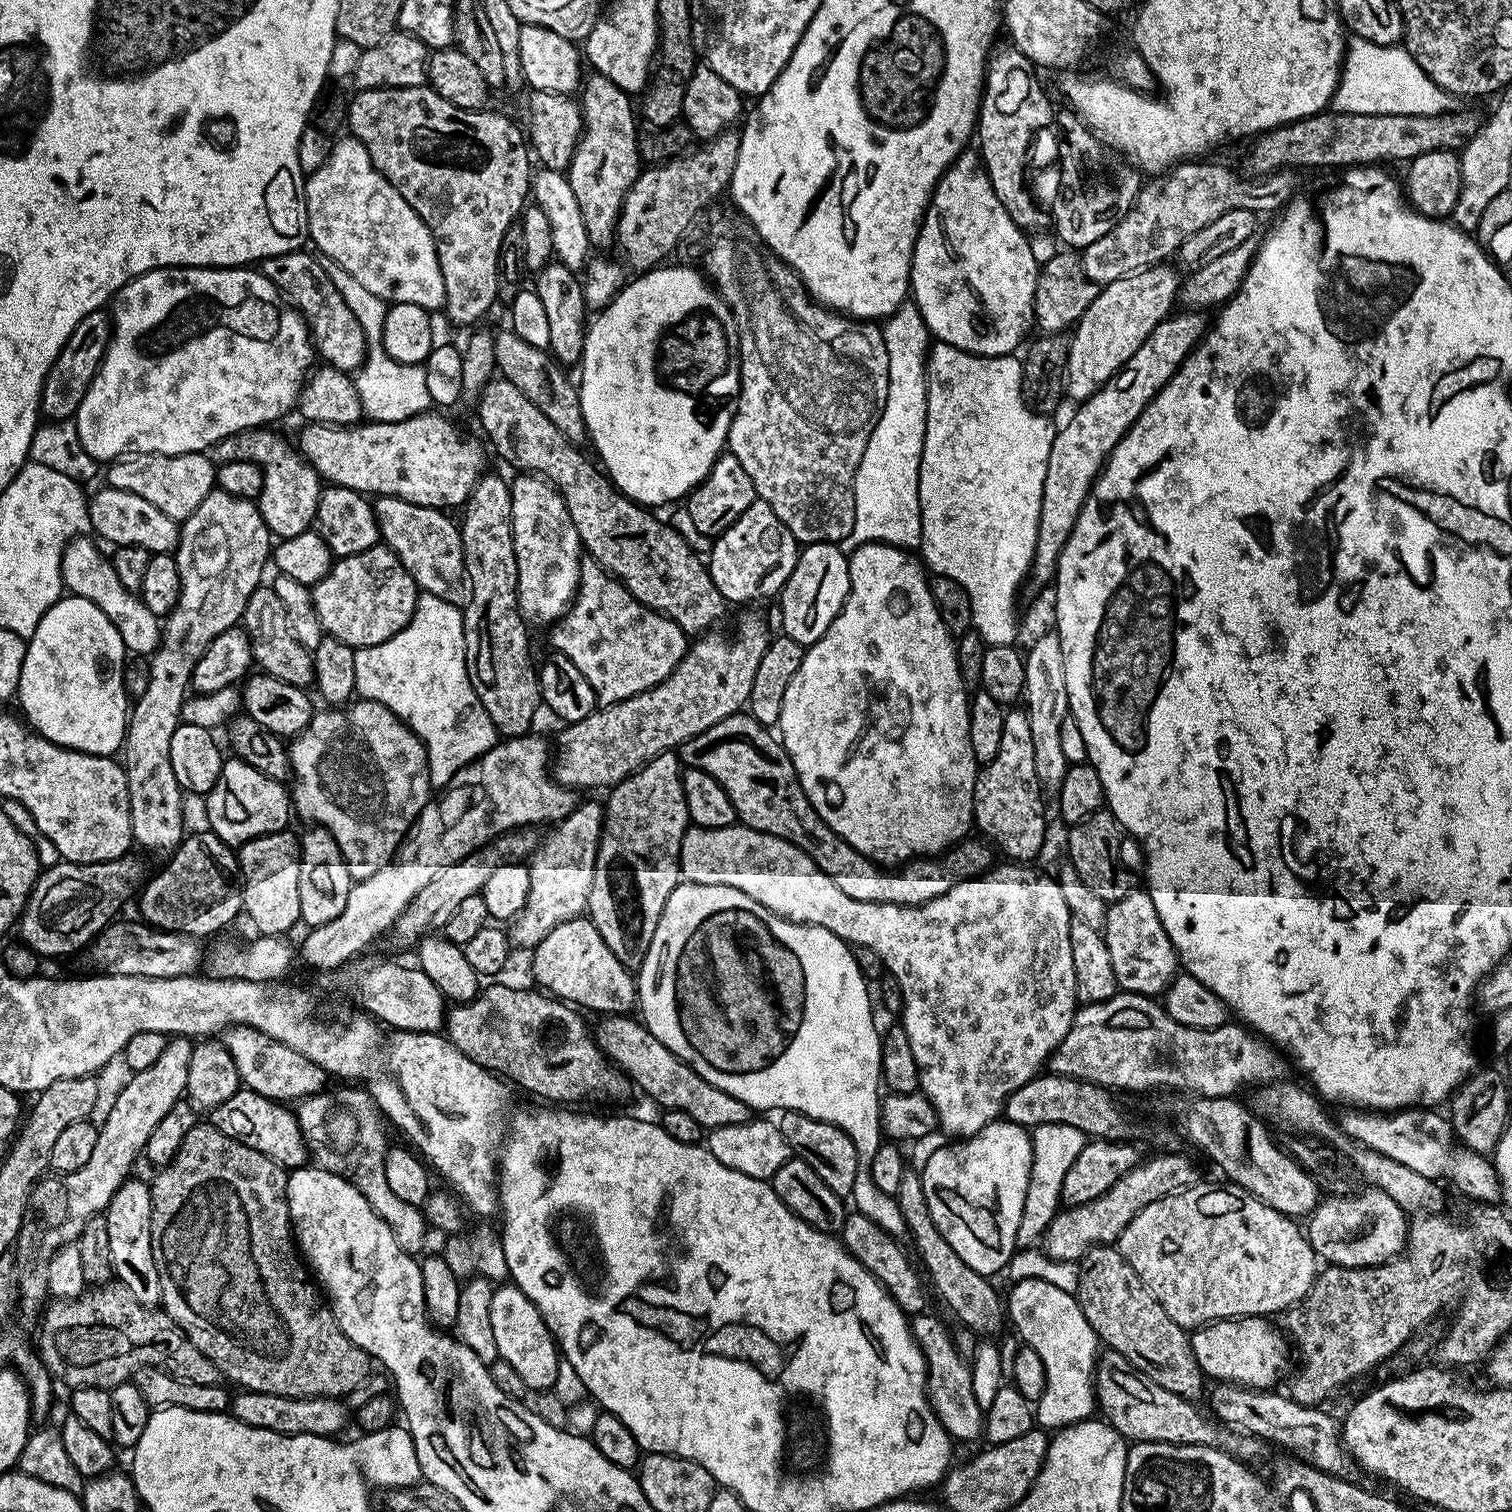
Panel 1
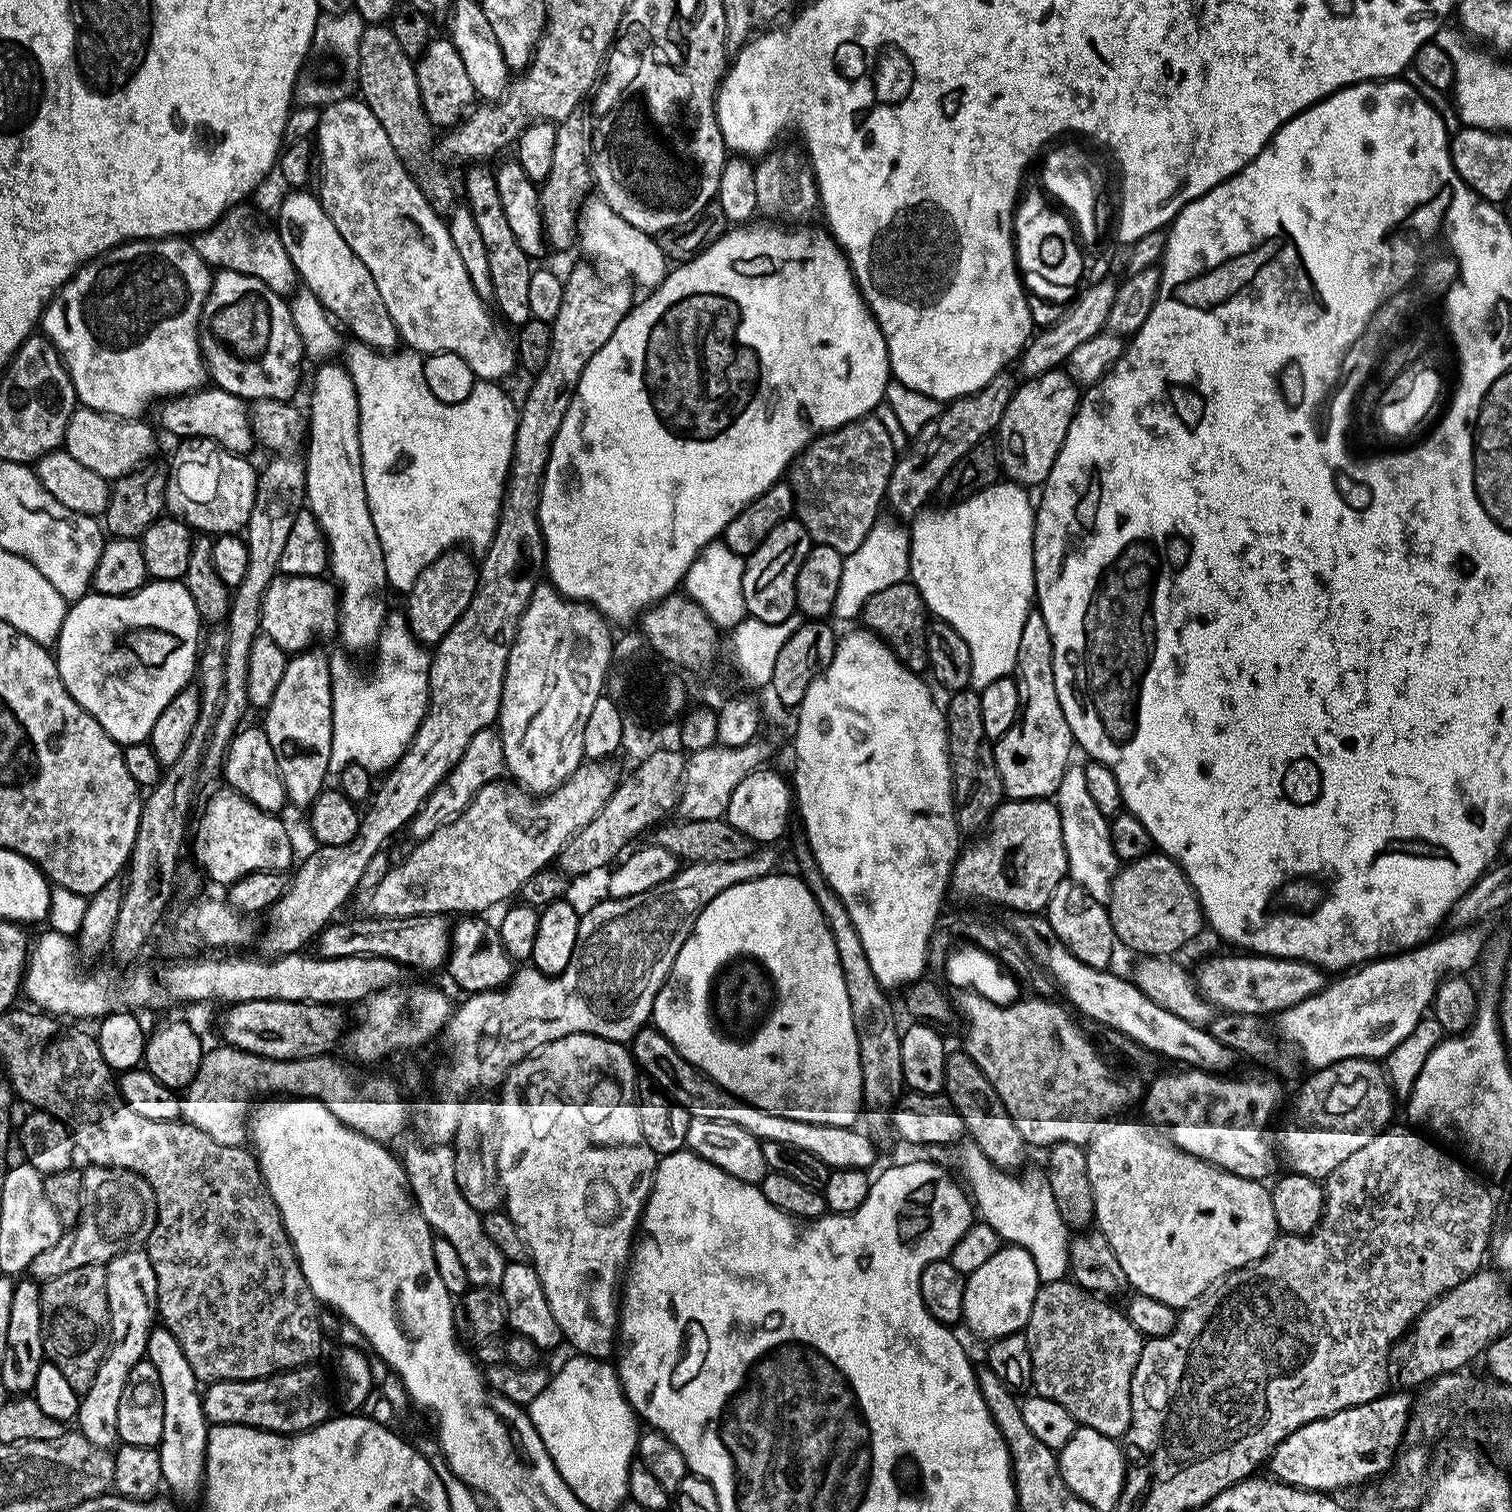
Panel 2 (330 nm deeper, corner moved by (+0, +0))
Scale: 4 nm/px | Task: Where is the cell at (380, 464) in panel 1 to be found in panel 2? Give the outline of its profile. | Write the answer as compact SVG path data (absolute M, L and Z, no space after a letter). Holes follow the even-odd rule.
M205 386L186 396L171 397L159 405L160 424L172 436L213 440L226 450L248 454L254 448L250 408L240 397L215 386Z

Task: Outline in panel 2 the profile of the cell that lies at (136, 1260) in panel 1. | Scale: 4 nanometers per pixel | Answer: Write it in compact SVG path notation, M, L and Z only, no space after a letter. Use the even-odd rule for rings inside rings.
M163 1326L153 1327L148 1339L147 1360L158 1370L158 1382L162 1382L162 1438L158 1445L160 1461L162 1462L163 1487L173 1492L171 1495L177 1501L201 1499L204 1491L204 1467L208 1453L209 1423L204 1413L204 1398L194 1370L190 1370L190 1362L186 1362L186 1354L182 1354L182 1346L178 1346L178 1338L170 1334L170 1330Z

